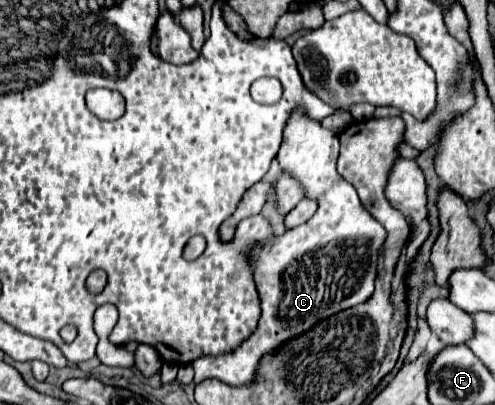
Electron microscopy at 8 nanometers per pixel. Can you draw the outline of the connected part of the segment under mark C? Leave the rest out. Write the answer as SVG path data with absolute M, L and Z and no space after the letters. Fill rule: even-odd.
M301 107L293 109L283 129L283 143L277 159L283 171L289 171L301 181L307 189L307 197L319 201L319 209L308 222L289 229L285 235L254 245L255 283L261 297L259 327L231 355L195 359L193 369L197 385L205 379L219 379L233 387L255 383L259 363L267 353L277 353L283 341L299 337L299 333L315 327L321 319L367 301L375 291L377 261L385 231L363 207L355 187L337 173L337 155L339 135L307 117ZM345 241L351 241L351 249L329 249ZM307 259L309 267L295 267L299 261L305 263Z

